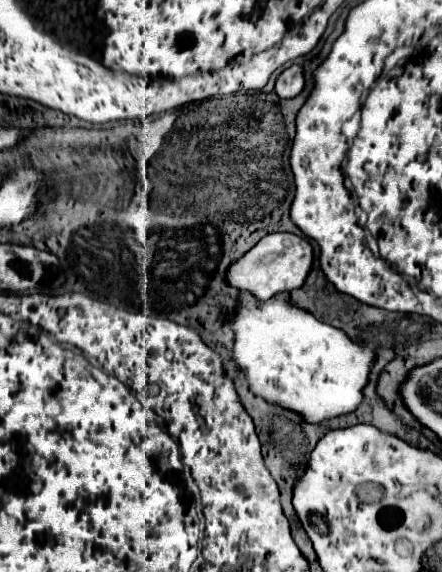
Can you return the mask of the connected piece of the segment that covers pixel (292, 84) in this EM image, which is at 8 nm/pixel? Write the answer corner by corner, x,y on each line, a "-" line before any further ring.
297,64
283,70
275,84
275,92
281,98
295,98
297,94
303,92
303,88
305,88
305,72
303,72
303,66
297,66

